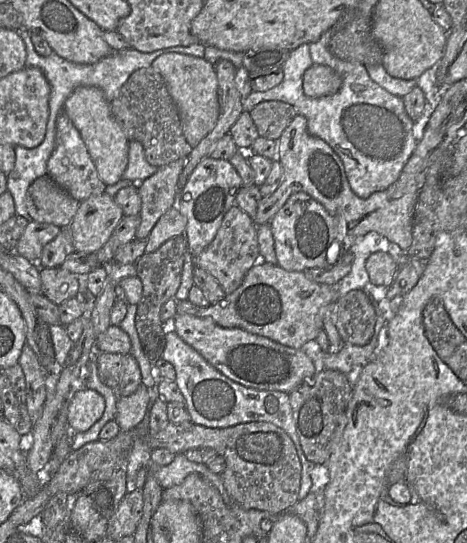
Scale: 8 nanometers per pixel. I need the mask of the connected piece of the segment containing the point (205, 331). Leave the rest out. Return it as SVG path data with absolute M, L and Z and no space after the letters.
M177 314L170 326L221 374L245 387L289 394L316 372L314 361L302 348L292 348L240 328L222 327L211 318Z

